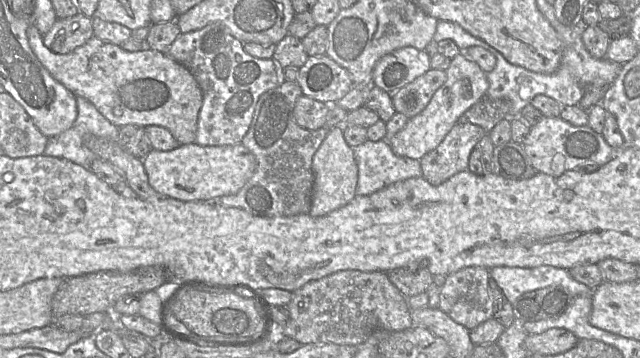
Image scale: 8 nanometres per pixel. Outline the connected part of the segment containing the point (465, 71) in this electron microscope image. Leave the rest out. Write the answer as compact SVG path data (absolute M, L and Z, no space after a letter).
M466 51L453 57L445 71L446 81L437 89L428 105L419 114L409 118L405 126L389 140L396 155L421 159L441 143L468 108L486 95L489 86L487 74L466 55Z

